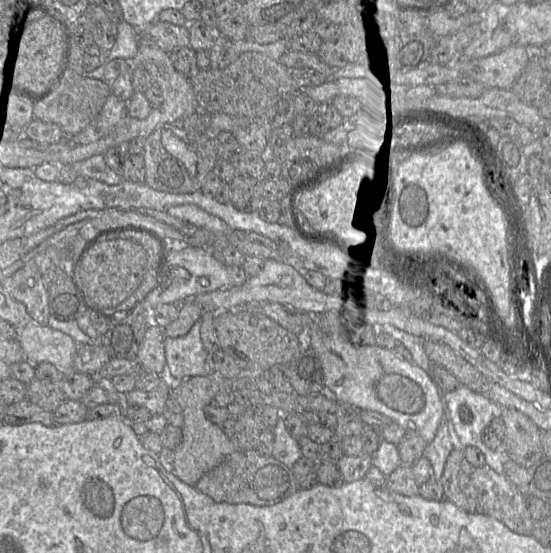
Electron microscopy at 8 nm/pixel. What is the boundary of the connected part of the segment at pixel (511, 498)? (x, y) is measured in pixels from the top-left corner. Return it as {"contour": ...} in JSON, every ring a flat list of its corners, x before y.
{"contour":[[457,444,446,460,440,484,444,499,460,509,489,515,516,534,531,535,534,520,528,511,526,497,504,474,496,473,486,464,482,467,472,466,465,458,463,448]]}

